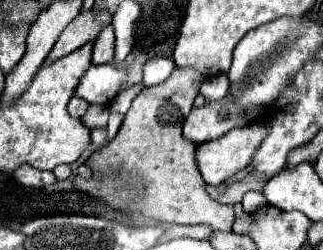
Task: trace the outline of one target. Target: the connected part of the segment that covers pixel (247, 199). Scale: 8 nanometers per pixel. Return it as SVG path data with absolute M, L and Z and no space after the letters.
M249 191L249 193L245 193L245 197L243 197L243 207L245 207L247 213L257 211L257 207L263 207L265 203L267 203L267 201L263 199L261 193L253 193L253 191Z

